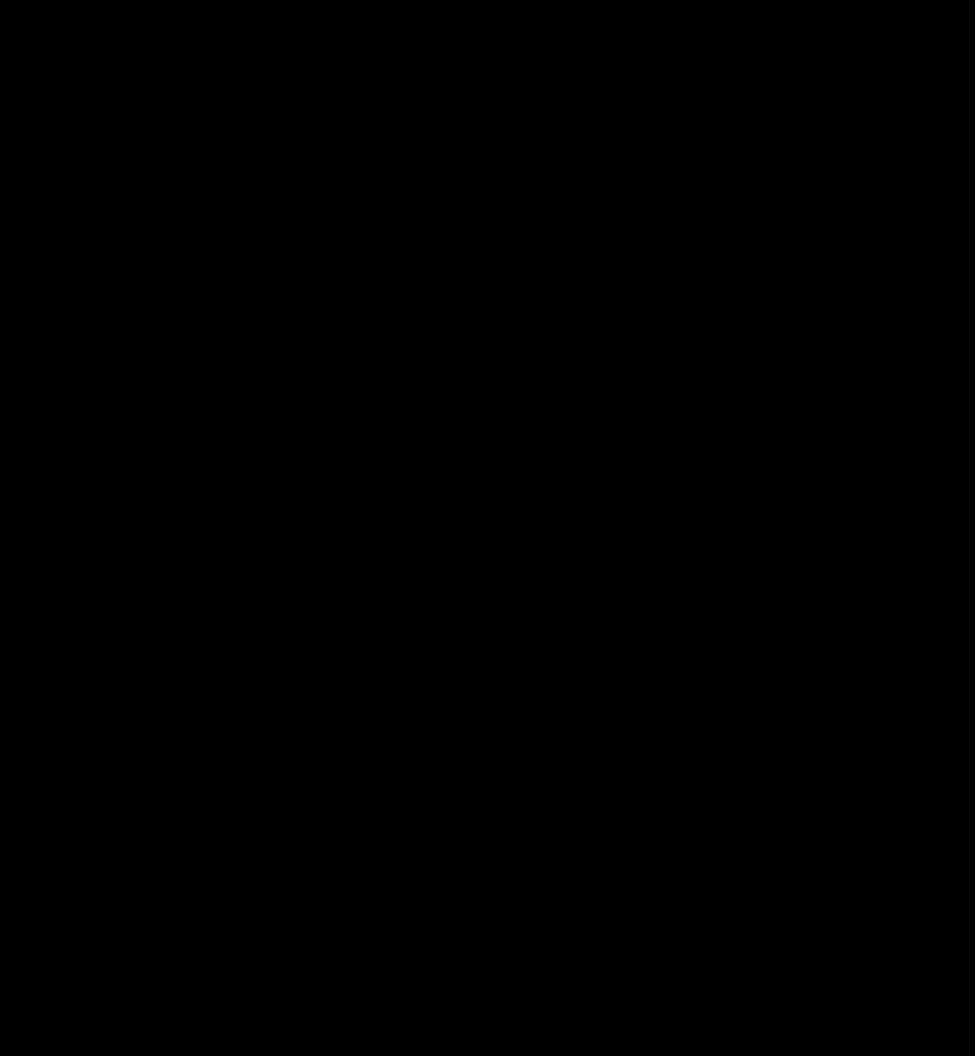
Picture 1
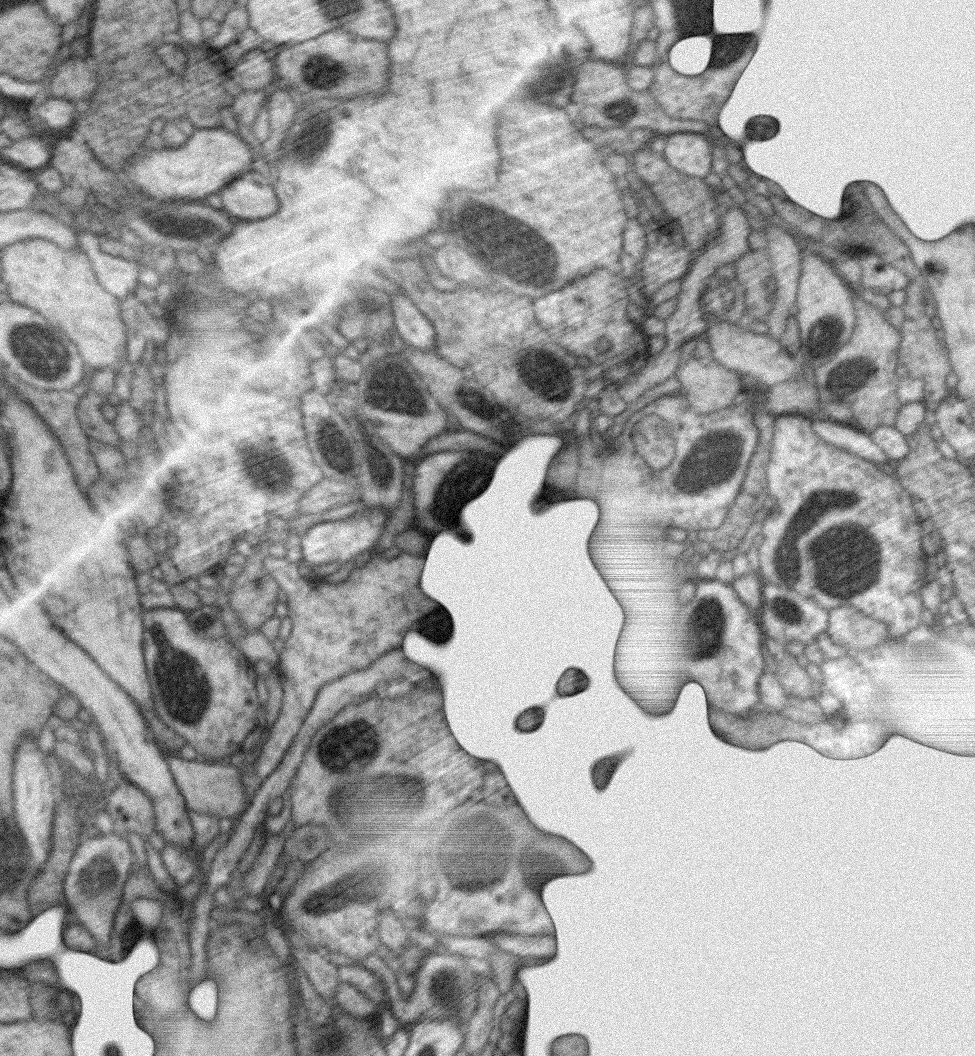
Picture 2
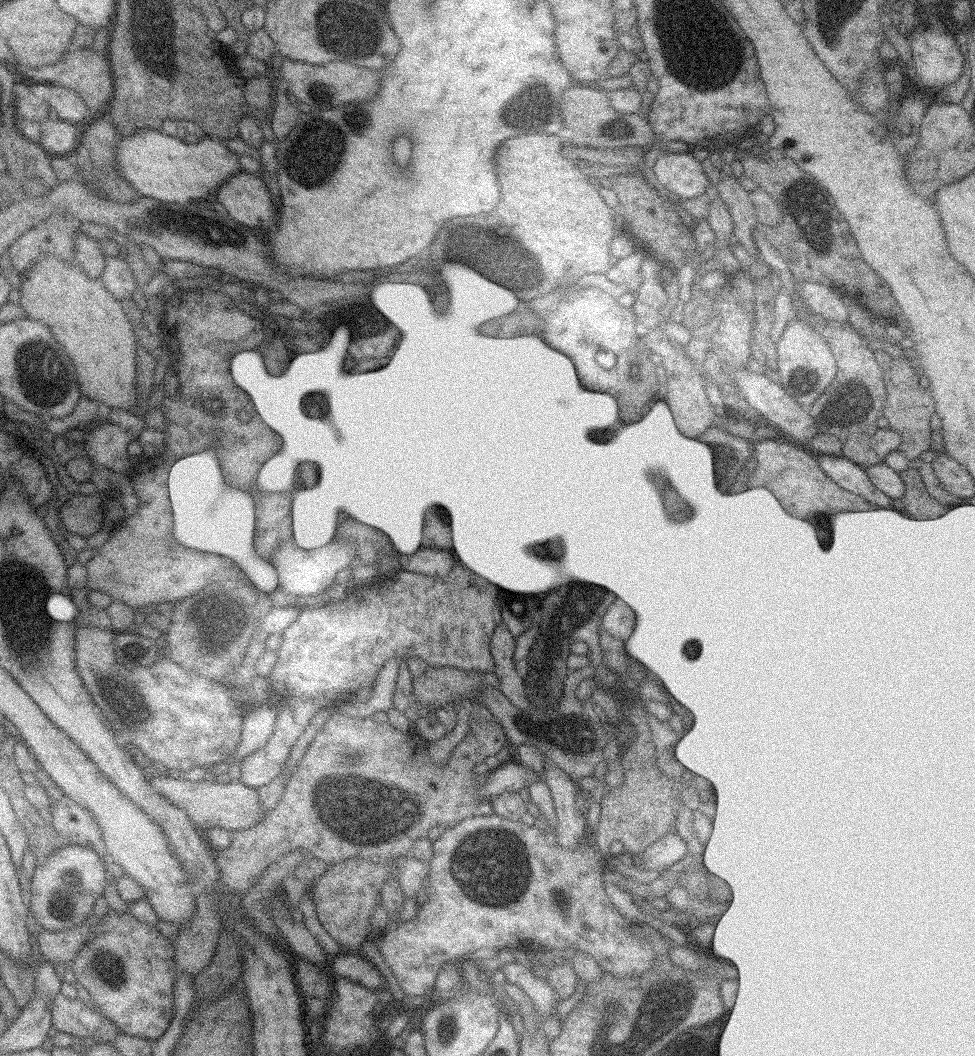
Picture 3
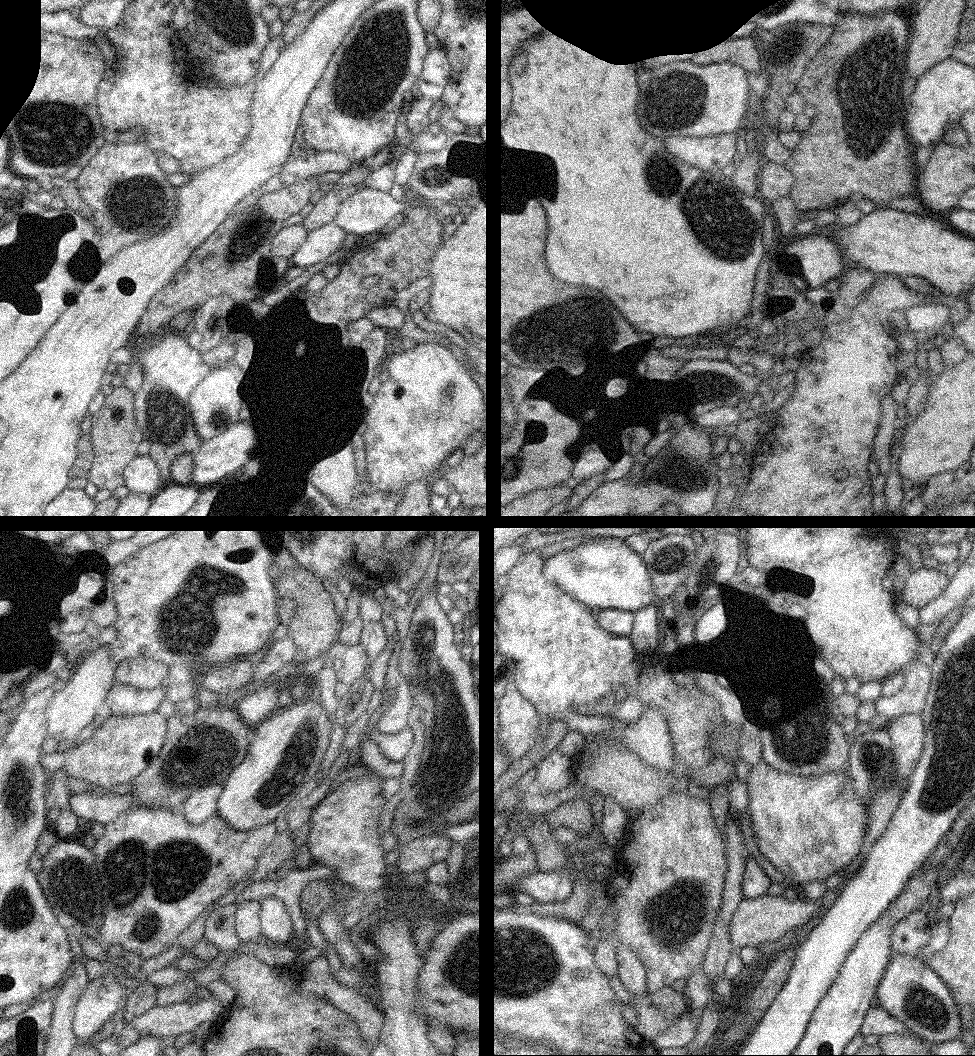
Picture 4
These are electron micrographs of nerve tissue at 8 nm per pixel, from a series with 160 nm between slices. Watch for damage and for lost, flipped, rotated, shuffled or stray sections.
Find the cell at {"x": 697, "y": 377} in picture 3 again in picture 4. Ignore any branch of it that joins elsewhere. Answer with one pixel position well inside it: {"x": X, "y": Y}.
{"x": 334, "y": 476}

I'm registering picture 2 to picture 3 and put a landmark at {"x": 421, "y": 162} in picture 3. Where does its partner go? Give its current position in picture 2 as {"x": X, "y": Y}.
{"x": 416, "y": 147}

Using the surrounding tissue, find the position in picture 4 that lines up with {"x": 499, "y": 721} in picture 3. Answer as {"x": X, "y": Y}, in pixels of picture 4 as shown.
{"x": 513, "y": 794}

